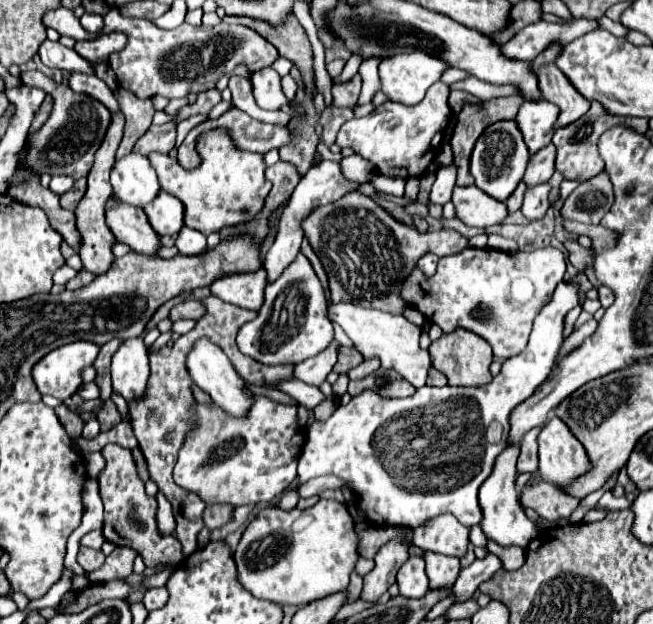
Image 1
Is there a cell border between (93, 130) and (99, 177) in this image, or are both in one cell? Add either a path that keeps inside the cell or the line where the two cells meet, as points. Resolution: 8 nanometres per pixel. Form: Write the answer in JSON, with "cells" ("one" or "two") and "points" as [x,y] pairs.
{"cells":"two","points":[[86,178],[91,172],[95,153],[101,146],[107,129],[111,124],[111,112]]}

